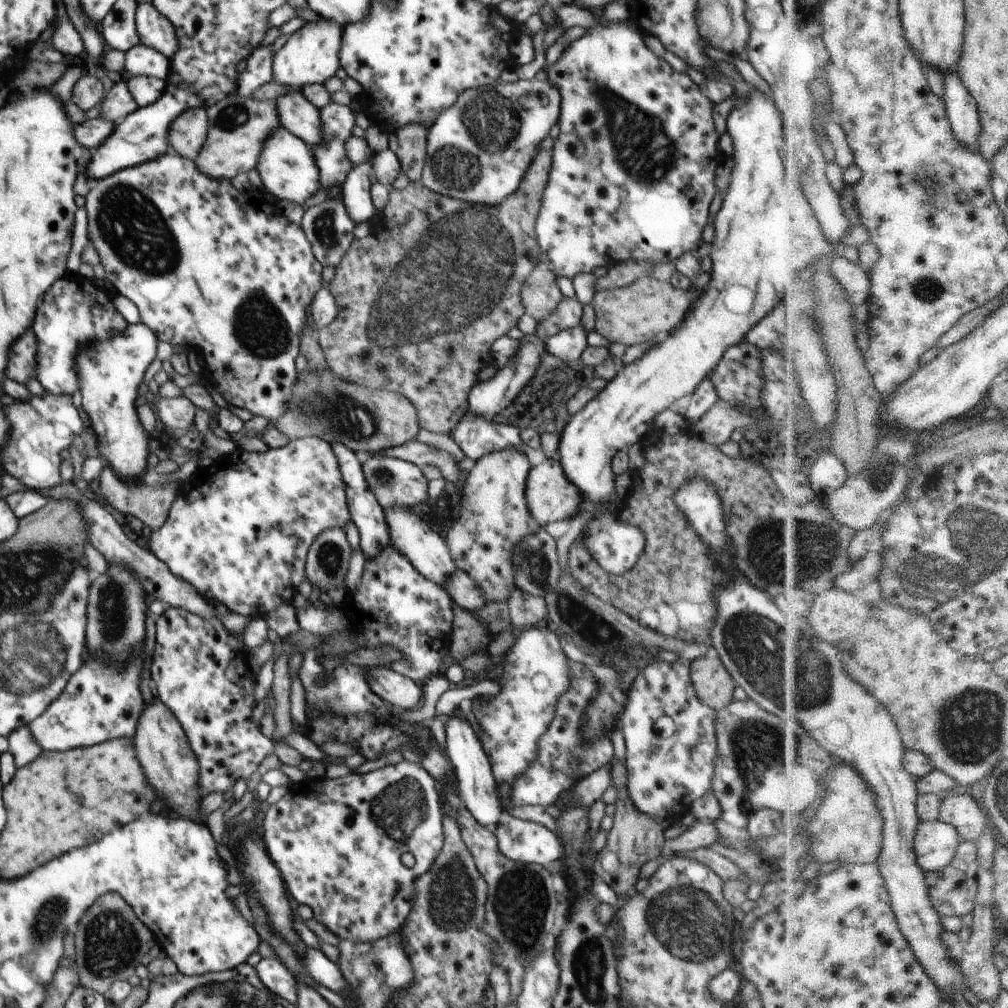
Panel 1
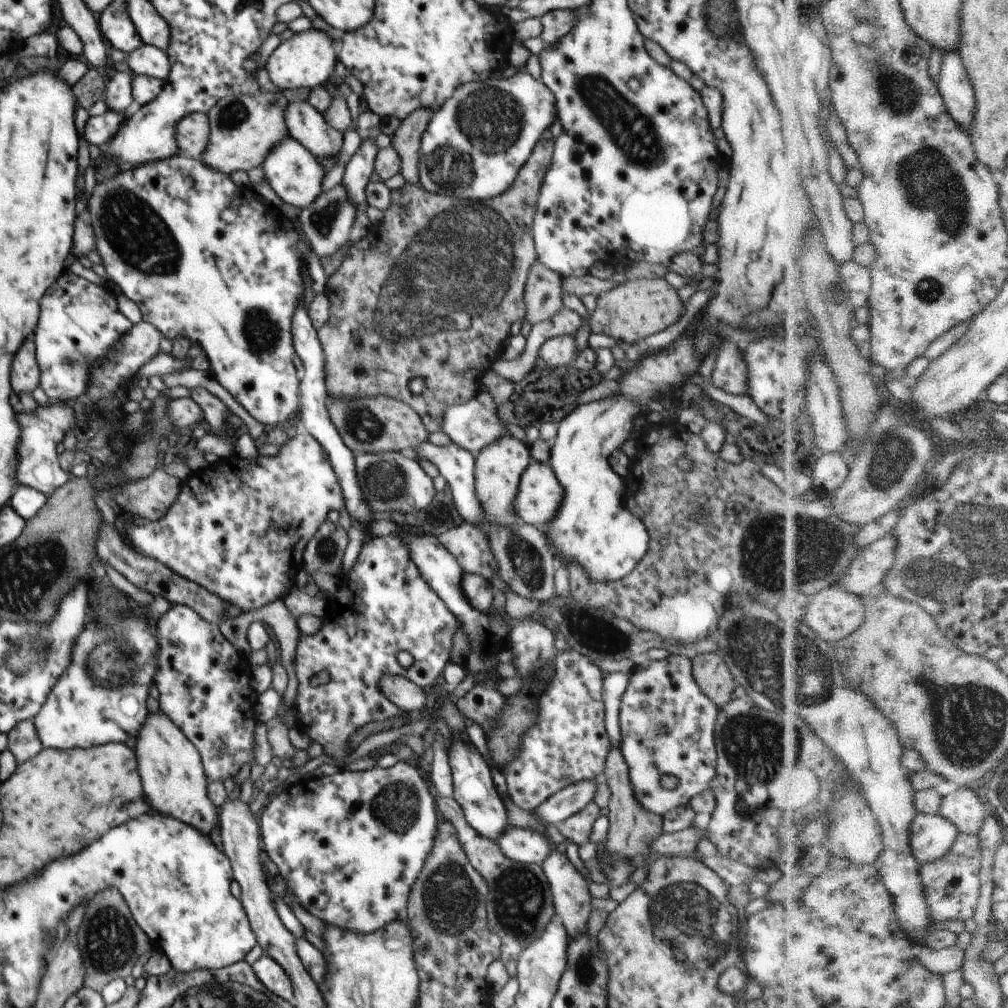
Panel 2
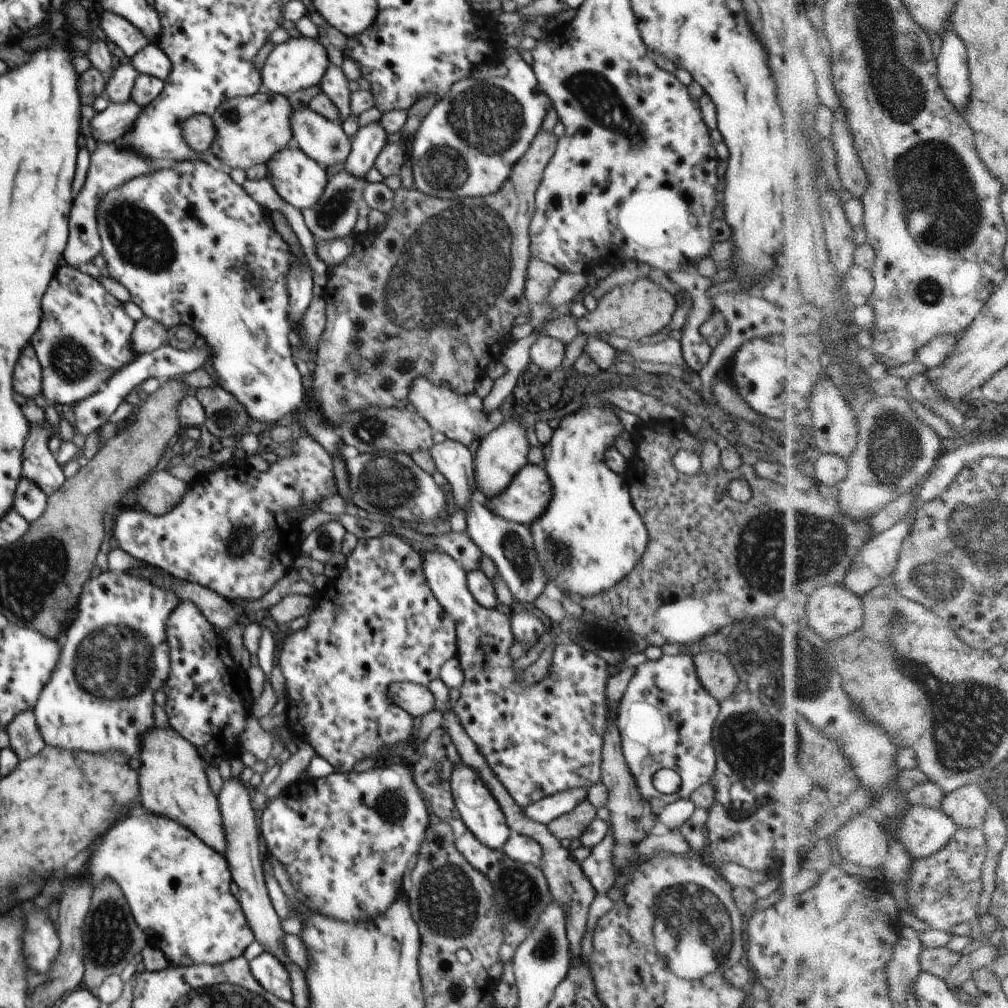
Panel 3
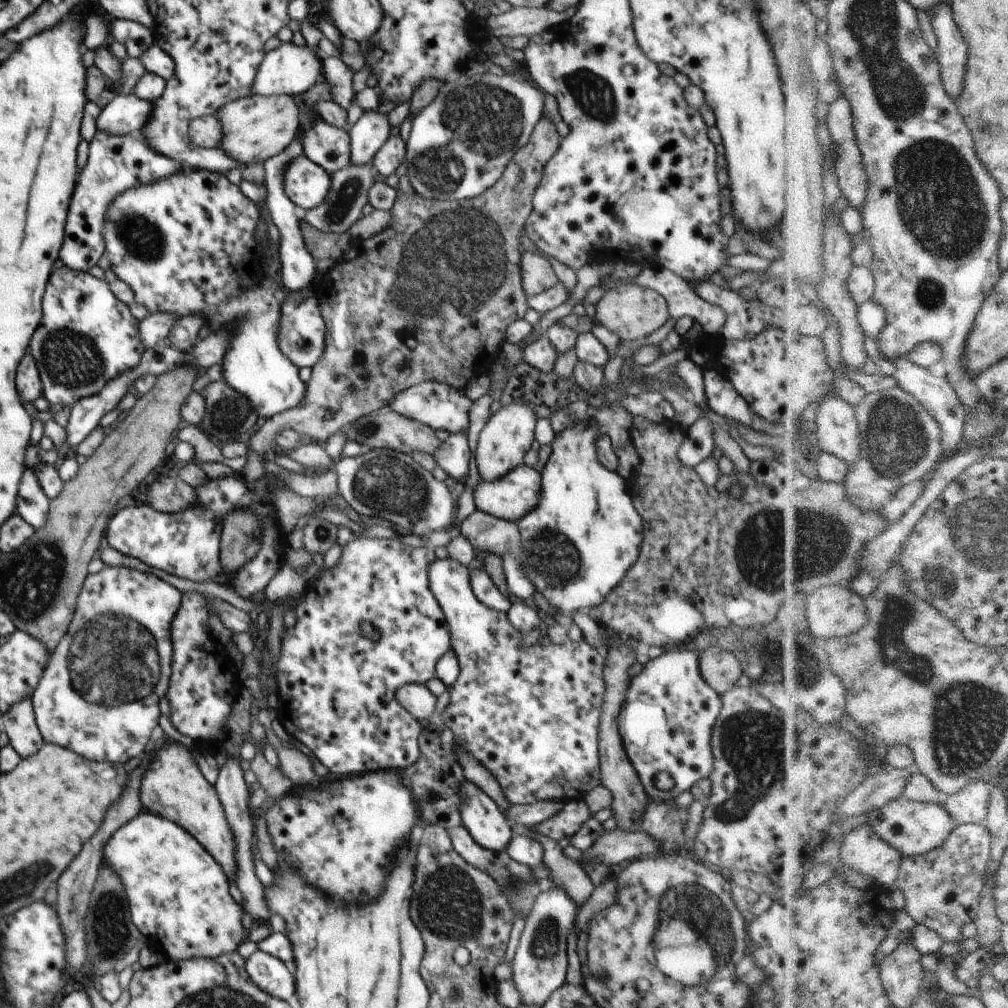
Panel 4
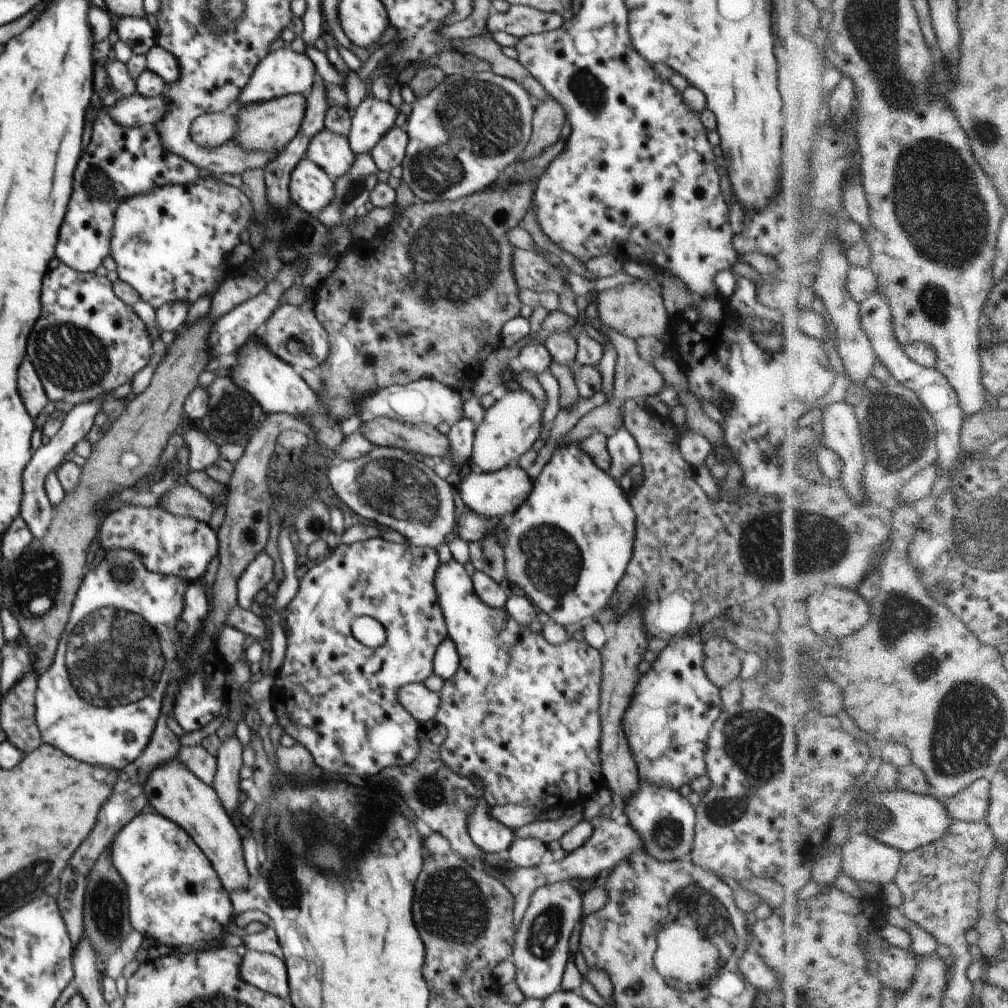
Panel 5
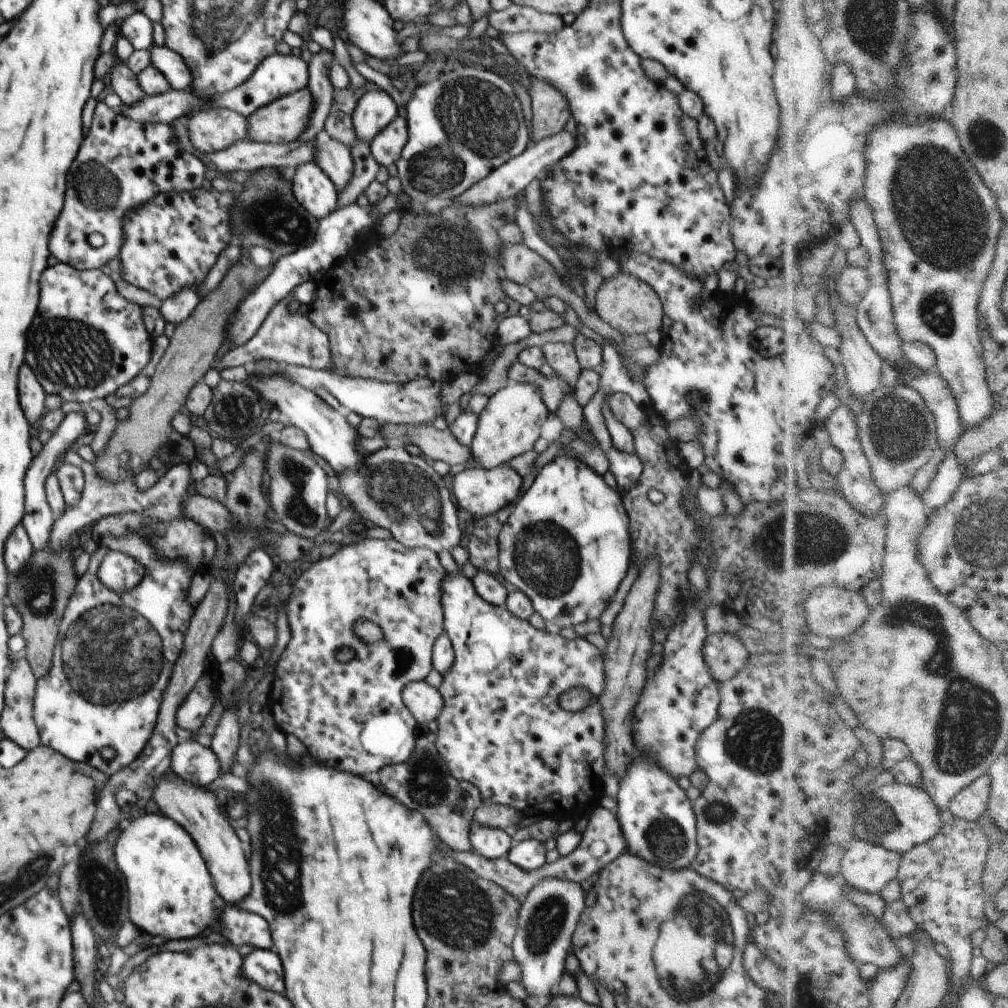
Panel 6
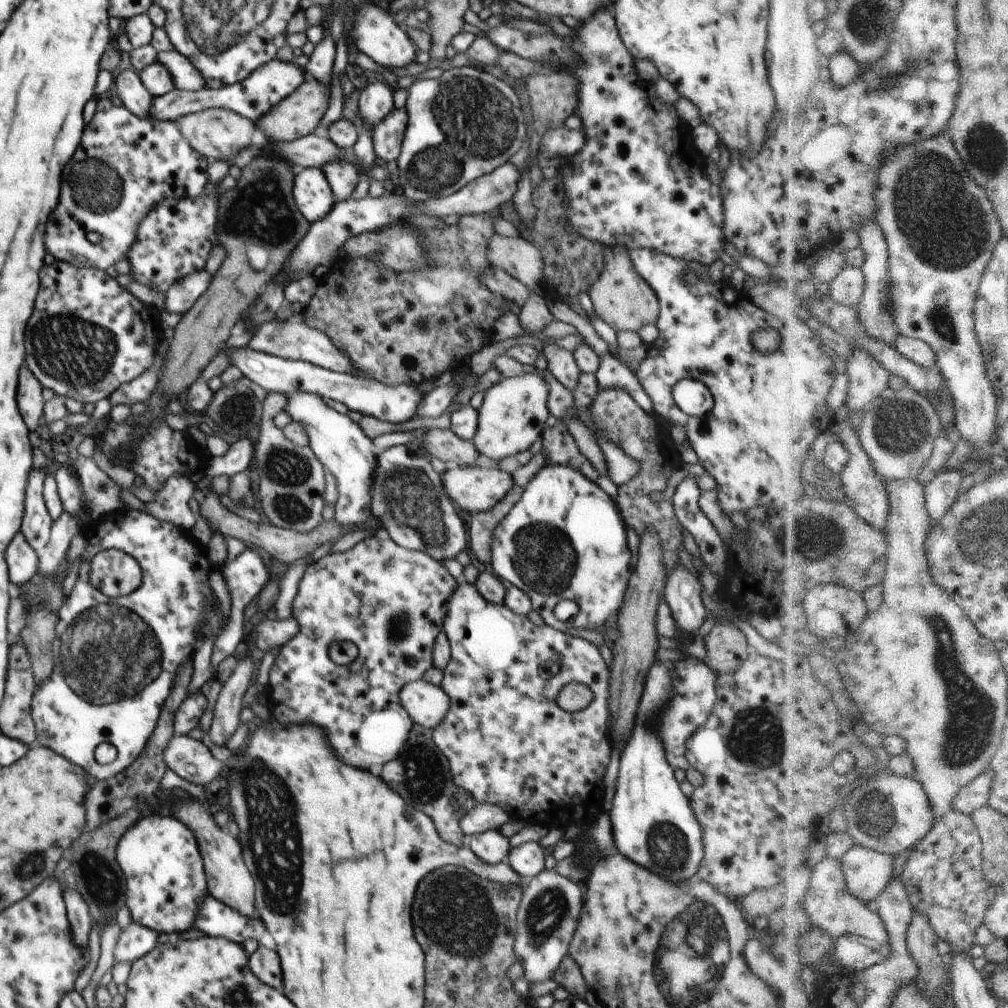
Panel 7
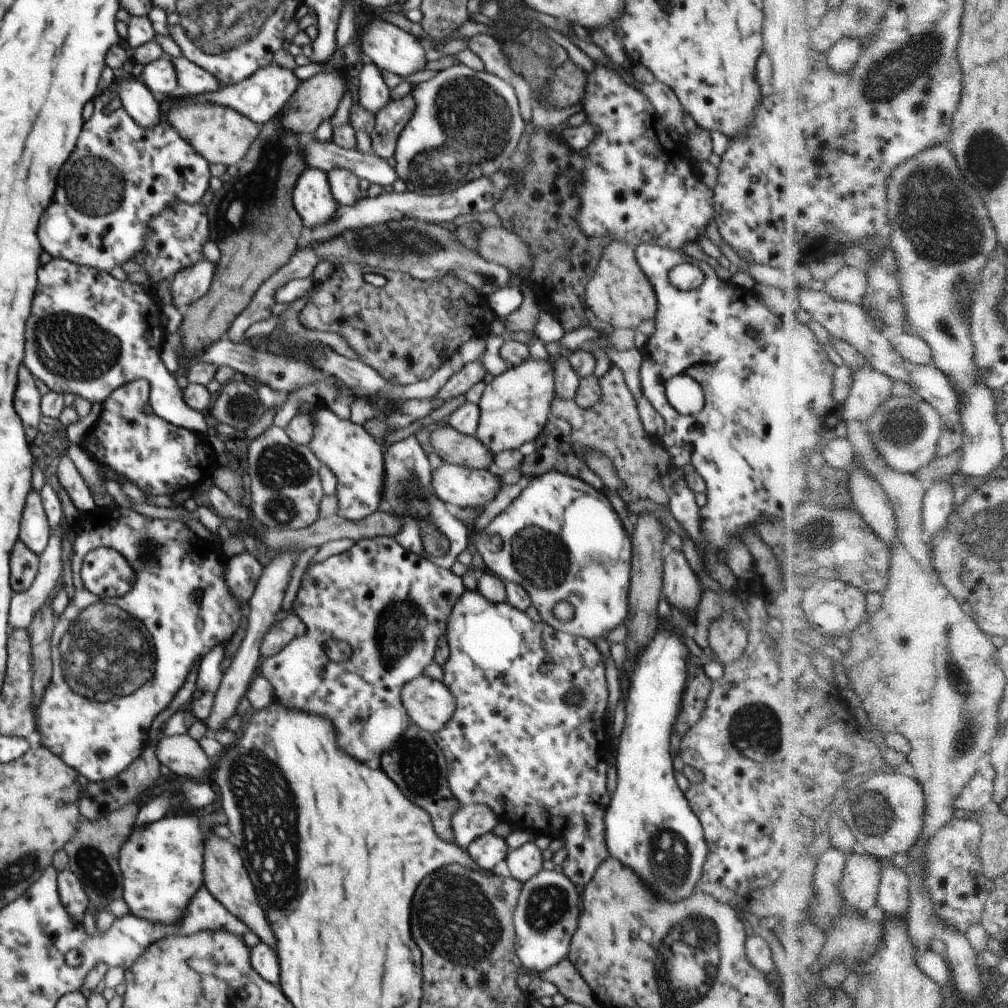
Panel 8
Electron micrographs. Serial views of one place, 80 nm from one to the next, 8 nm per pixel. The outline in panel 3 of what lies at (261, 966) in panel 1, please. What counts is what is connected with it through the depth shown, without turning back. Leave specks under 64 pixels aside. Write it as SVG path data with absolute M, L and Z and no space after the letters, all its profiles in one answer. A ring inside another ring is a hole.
M264 951L249 962L249 967L254 978L266 991L286 1002L292 1002L289 972L273 954Z

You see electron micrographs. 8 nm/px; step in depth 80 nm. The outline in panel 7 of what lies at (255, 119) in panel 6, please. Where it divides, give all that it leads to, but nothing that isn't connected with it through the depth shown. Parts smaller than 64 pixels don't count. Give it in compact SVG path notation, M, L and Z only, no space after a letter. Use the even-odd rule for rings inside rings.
M308 78L290 96L268 110L264 117L260 117L257 124L254 123L256 129L259 128L267 140L274 143L280 140L293 141L308 136L321 122L328 108L331 92L329 87L325 87L320 81Z

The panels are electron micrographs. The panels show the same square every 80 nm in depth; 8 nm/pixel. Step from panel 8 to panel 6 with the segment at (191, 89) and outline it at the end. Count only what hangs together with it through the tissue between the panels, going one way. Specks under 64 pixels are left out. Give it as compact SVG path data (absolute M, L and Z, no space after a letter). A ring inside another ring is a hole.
M153 45L150 48L150 65L156 67L169 82L172 89L186 90L192 88L191 74L184 59L166 45Z

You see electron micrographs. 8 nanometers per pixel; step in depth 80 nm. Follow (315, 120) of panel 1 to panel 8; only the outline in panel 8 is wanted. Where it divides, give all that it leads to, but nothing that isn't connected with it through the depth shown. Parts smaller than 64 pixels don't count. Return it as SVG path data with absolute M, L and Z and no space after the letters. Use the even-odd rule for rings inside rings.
M333 168L327 172L329 185L338 205L352 206L357 200L366 197L366 192L360 191L359 178L345 168Z

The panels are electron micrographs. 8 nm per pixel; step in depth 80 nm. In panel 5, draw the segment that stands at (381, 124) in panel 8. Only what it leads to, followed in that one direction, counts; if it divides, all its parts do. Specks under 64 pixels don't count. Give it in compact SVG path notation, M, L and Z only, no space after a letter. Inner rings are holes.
M392 127L383 136L370 154L380 171L390 172L392 168L401 166L408 139L404 127Z

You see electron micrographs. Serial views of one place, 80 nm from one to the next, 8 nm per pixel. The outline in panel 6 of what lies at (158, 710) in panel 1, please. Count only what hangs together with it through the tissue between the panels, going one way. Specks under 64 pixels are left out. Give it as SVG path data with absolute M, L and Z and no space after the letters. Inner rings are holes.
M169 770L155 782L150 790L150 797L164 815L183 826L194 839L210 871L217 893L226 905L236 906L243 903L251 893L251 870L242 841L228 822L227 814L220 812L221 805L216 795Z

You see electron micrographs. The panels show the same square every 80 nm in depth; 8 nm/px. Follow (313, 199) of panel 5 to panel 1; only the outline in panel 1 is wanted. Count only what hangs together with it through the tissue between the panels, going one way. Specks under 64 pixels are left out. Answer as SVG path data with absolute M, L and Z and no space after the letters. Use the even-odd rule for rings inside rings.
M281 124L265 138L255 169L259 172L264 190L281 200L304 206L305 200L319 188L319 168L314 162L311 148Z

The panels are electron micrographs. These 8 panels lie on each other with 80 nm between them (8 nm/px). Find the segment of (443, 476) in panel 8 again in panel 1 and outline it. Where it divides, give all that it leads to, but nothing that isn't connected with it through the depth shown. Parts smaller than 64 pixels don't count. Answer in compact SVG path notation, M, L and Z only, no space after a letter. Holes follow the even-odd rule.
M546 459L541 464L531 467L527 478L525 495L529 513L544 526L548 522L560 522L572 519L581 510L583 496L580 489L568 480L560 461Z

